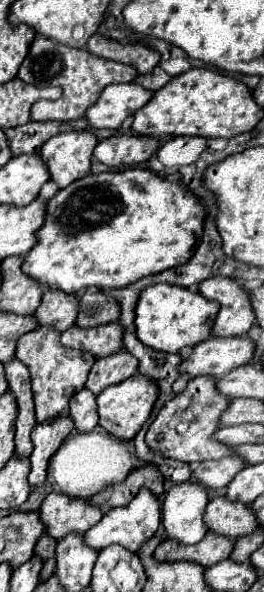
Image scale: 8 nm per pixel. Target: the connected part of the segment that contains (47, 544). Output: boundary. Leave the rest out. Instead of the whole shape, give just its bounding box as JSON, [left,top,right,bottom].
[35,533,57,567]

